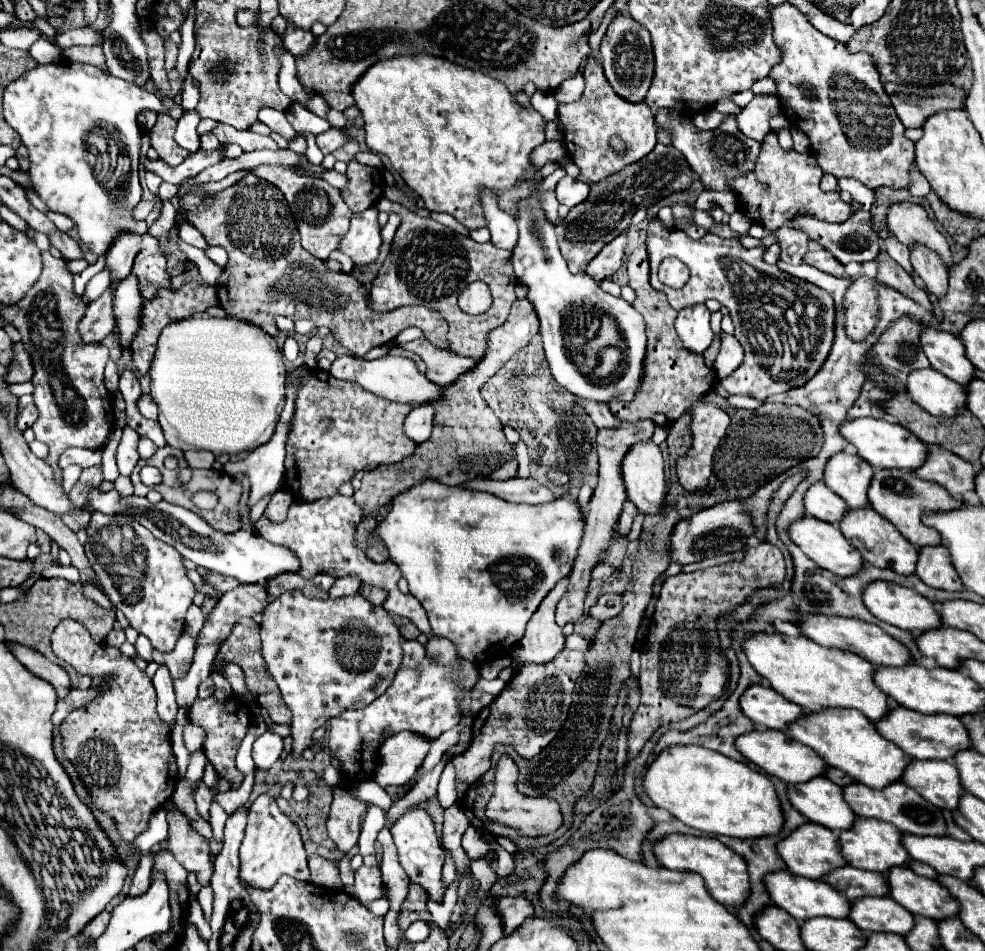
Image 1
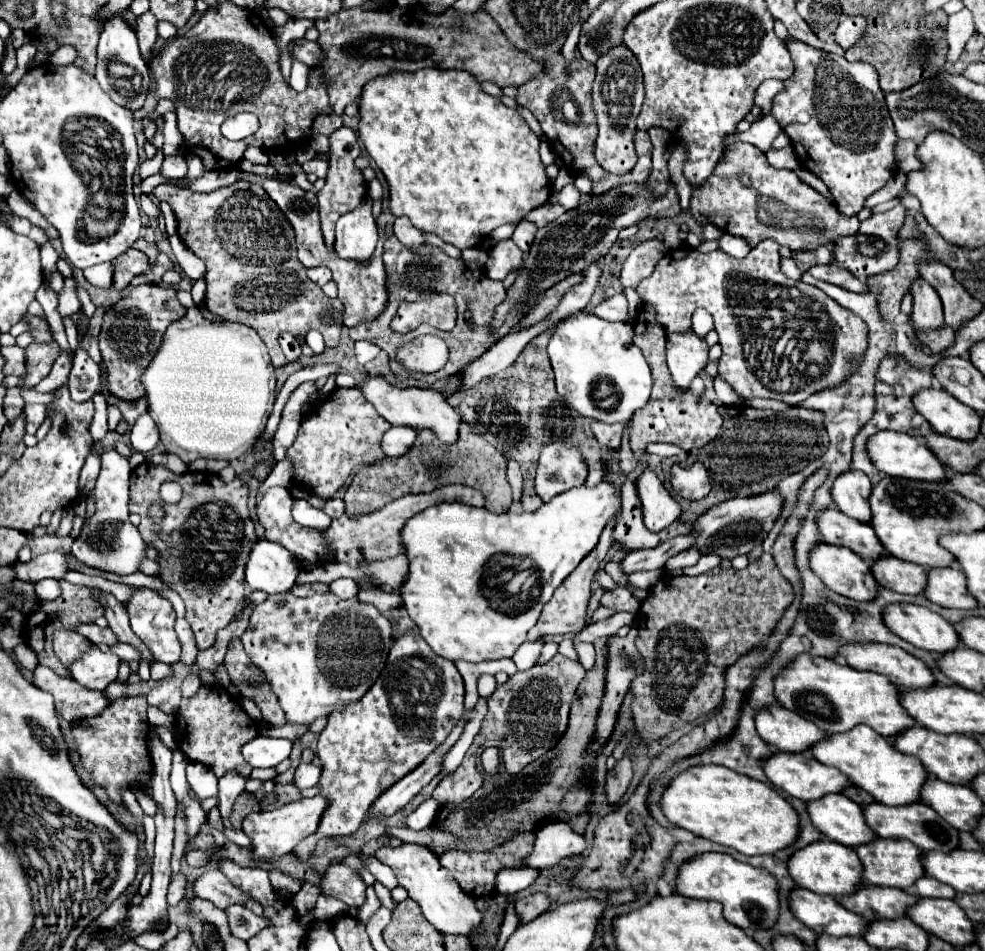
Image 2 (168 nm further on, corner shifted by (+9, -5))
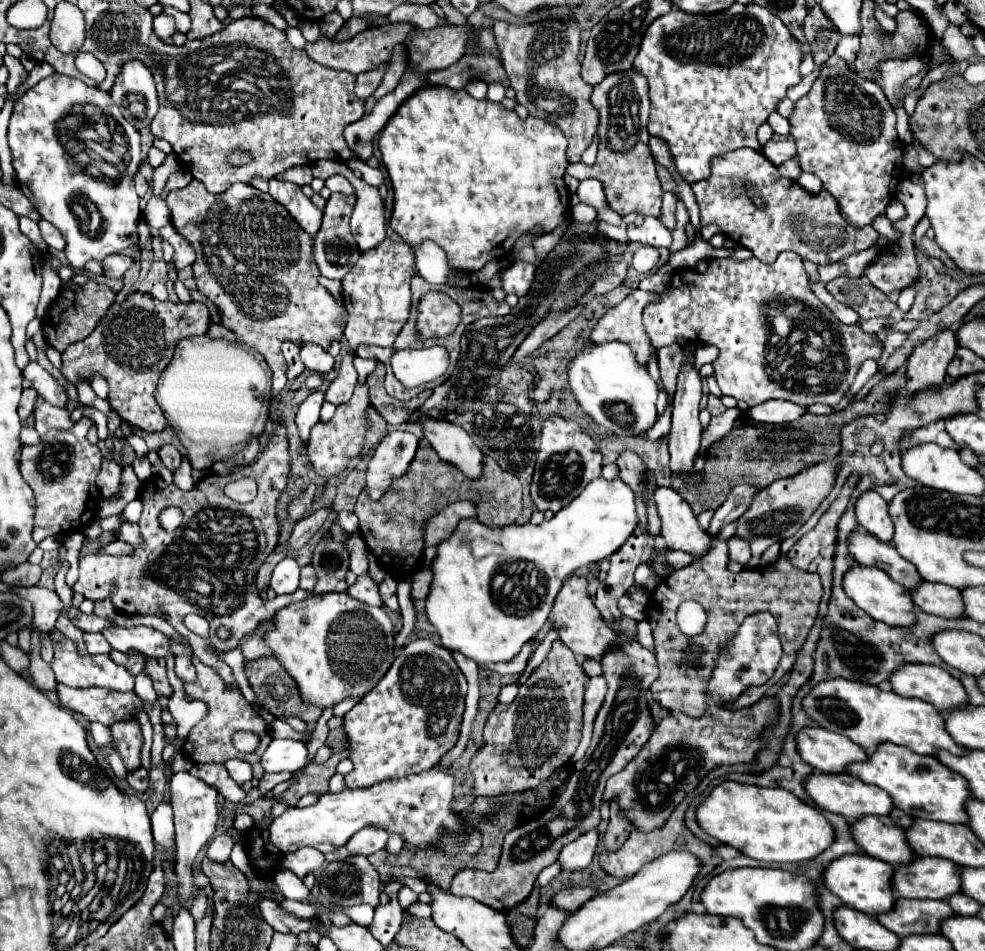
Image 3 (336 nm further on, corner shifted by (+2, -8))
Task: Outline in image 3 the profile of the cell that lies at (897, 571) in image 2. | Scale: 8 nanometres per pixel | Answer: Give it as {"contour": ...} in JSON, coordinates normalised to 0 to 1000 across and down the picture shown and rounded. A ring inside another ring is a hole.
{"contour":[[[937,612],[931,620],[925,623],[925,627],[931,639],[935,639],[941,646],[949,646],[961,652],[974,652],[980,648],[980,635],[976,629],[976,620],[972,618]]]}

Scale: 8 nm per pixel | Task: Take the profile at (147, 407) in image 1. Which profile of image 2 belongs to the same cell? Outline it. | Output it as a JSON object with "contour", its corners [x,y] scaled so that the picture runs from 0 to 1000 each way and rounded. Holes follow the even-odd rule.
{"contour":[[[150,434],[142,436],[140,443],[136,445],[134,453],[132,453],[132,464],[134,464],[134,470],[138,474],[144,474],[144,476],[150,476],[158,470],[160,466],[160,449],[156,447],[154,438]]]}

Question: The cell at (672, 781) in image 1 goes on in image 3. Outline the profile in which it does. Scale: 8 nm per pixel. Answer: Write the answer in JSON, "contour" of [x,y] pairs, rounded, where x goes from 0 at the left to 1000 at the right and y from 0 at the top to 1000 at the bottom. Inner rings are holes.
{"contour":[[[748,822],[728,826],[708,850],[708,864],[724,881],[771,906],[795,909],[823,904],[840,894],[848,883],[848,873],[840,860],[801,831],[771,829]]]}

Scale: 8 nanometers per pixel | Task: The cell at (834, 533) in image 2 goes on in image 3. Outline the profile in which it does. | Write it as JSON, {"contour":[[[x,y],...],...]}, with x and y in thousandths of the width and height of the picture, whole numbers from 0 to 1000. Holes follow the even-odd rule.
{"contour":[[[870,557],[864,562],[862,578],[874,595],[894,597],[921,620],[927,620],[937,612],[931,597],[927,597],[923,589],[913,585],[913,580],[905,572],[894,572],[894,568],[886,566],[886,562],[878,557]]]}

